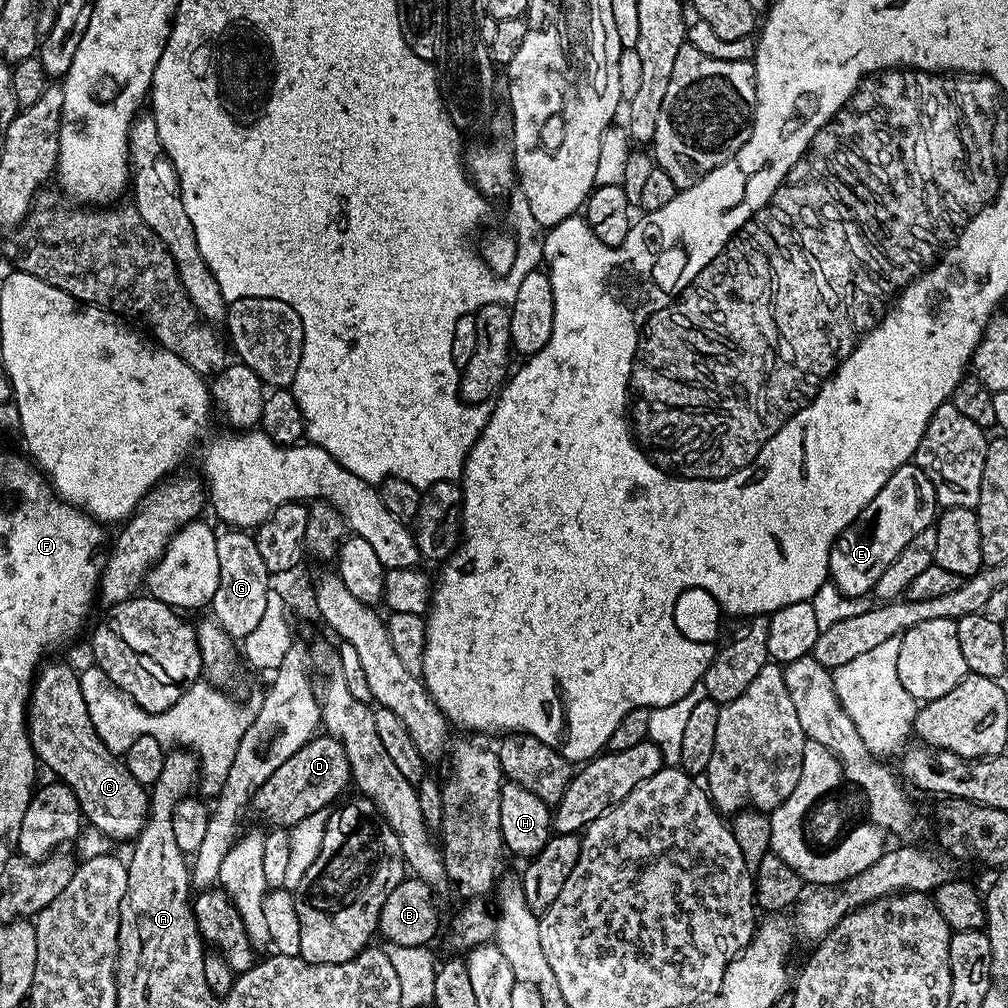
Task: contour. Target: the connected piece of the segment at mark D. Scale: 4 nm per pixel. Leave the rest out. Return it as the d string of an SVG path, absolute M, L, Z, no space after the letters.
M317 734L312 737L298 754L294 754L262 786L258 786L252 795L251 811L256 811L264 820L269 820L272 828L291 830L302 818L310 818L310 814L318 814L327 809L327 804L335 805L341 799L344 787L349 787L352 779L350 762L346 758L346 750L342 750L342 742L333 736Z

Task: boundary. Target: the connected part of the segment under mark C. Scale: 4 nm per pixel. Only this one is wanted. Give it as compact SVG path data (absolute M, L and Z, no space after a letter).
M54 658L41 665L37 677L33 681L32 696L28 707L28 737L36 754L37 761L54 774L61 783L67 785L79 802L83 819L108 837L109 841L135 841L148 820L149 802L151 800L147 787L132 774L123 759L112 753L94 730L86 707L86 700L82 695L79 673L70 665Z

